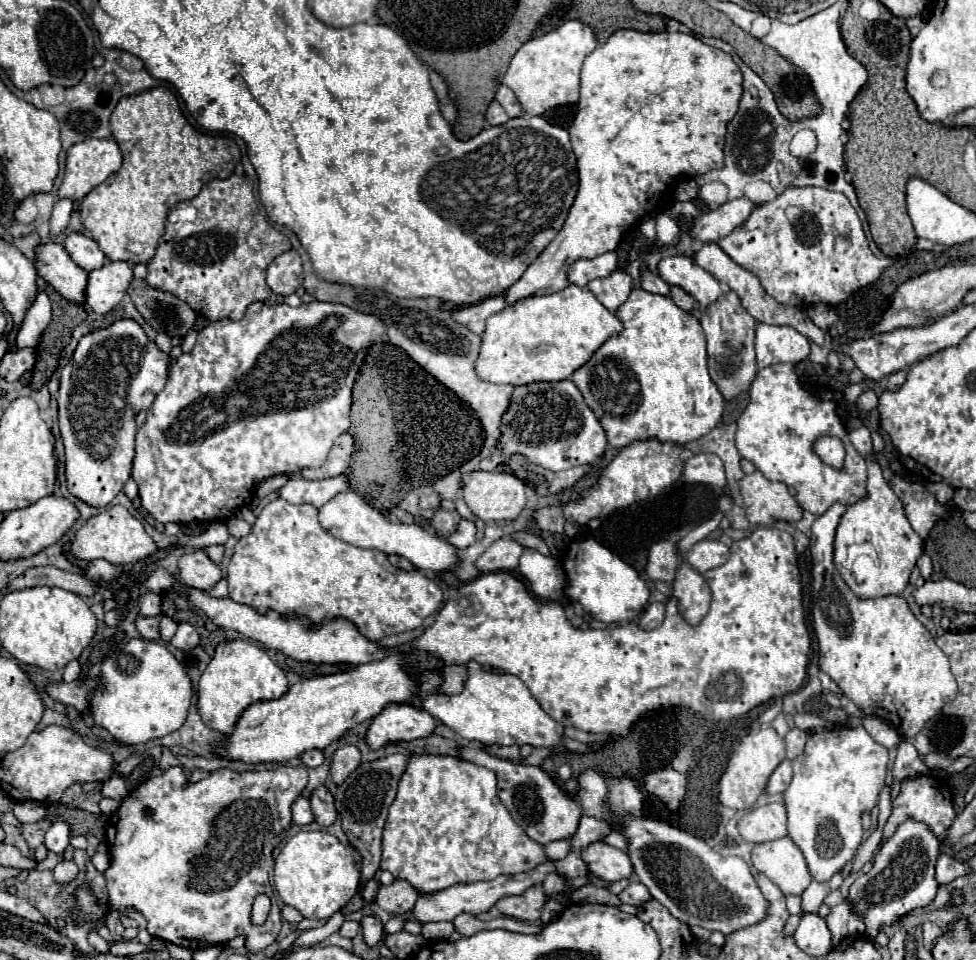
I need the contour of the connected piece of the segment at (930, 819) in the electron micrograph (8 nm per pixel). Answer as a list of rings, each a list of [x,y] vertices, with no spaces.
[[[918,776],[916,780],[910,780],[910,782],[904,780],[900,794],[892,802],[892,814],[884,826],[884,840],[888,840],[894,834],[894,830],[908,818],[914,818],[918,822],[926,822],[938,836],[942,836],[950,828],[952,820],[956,818],[952,812],[952,798],[950,798],[948,786],[938,782],[932,776]]]

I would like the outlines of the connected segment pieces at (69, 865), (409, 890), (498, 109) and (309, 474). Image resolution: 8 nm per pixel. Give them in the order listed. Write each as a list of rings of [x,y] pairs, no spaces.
[[[62,860],[56,868],[54,868],[54,880],[58,884],[70,884],[74,878],[78,876],[78,866],[72,860]]]
[[[394,880],[392,886],[380,886],[376,894],[376,904],[390,914],[410,912],[416,900],[418,900],[418,892],[406,880]]]
[[[492,100],[488,110],[486,110],[486,122],[492,126],[498,126],[498,124],[504,124],[506,120],[508,120],[508,116],[506,116],[504,108],[496,100]]]
[[[344,434],[336,440],[336,444],[332,446],[326,462],[320,468],[304,468],[300,474],[306,480],[324,480],[324,478],[340,476],[348,470],[352,450],[354,450],[354,440],[352,440],[350,434]]]

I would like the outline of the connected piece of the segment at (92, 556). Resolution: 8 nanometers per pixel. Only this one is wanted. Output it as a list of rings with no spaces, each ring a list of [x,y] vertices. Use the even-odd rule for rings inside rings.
[[[112,506],[98,516],[92,516],[86,520],[86,524],[76,532],[76,540],[72,542],[72,554],[80,560],[96,560],[106,558],[112,564],[136,564],[138,560],[148,558],[154,554],[158,546],[154,540],[146,534],[140,520],[136,520],[124,506]]]

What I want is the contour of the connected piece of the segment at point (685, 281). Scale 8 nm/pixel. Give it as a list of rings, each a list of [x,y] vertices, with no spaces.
[[[688,256],[664,258],[658,264],[658,272],[668,284],[680,286],[690,296],[694,296],[702,306],[712,304],[724,294],[720,282]]]

